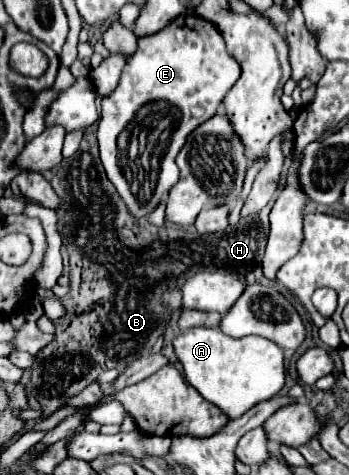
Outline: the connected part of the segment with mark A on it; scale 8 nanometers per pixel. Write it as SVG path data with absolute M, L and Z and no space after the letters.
M191 328L173 338L173 348L187 382L197 388L205 400L219 406L229 418L241 416L255 404L273 398L283 388L283 352L267 338L231 338L219 328Z

